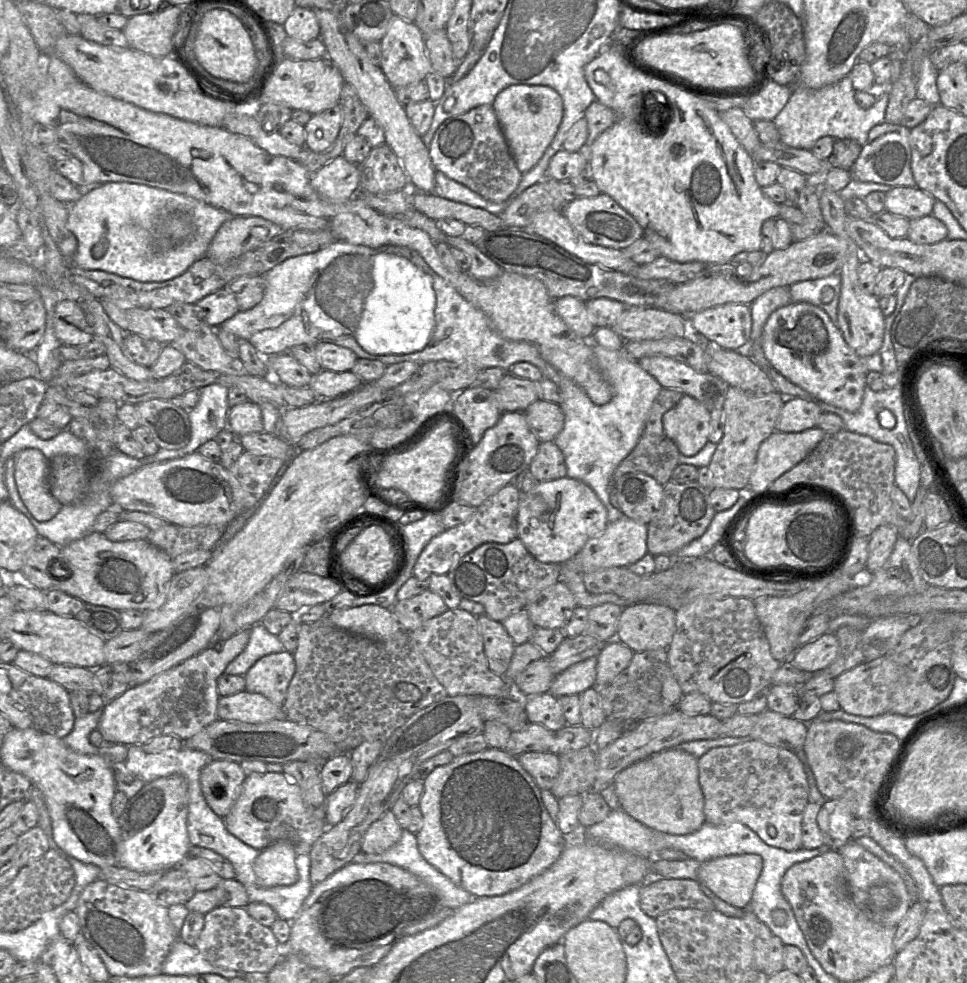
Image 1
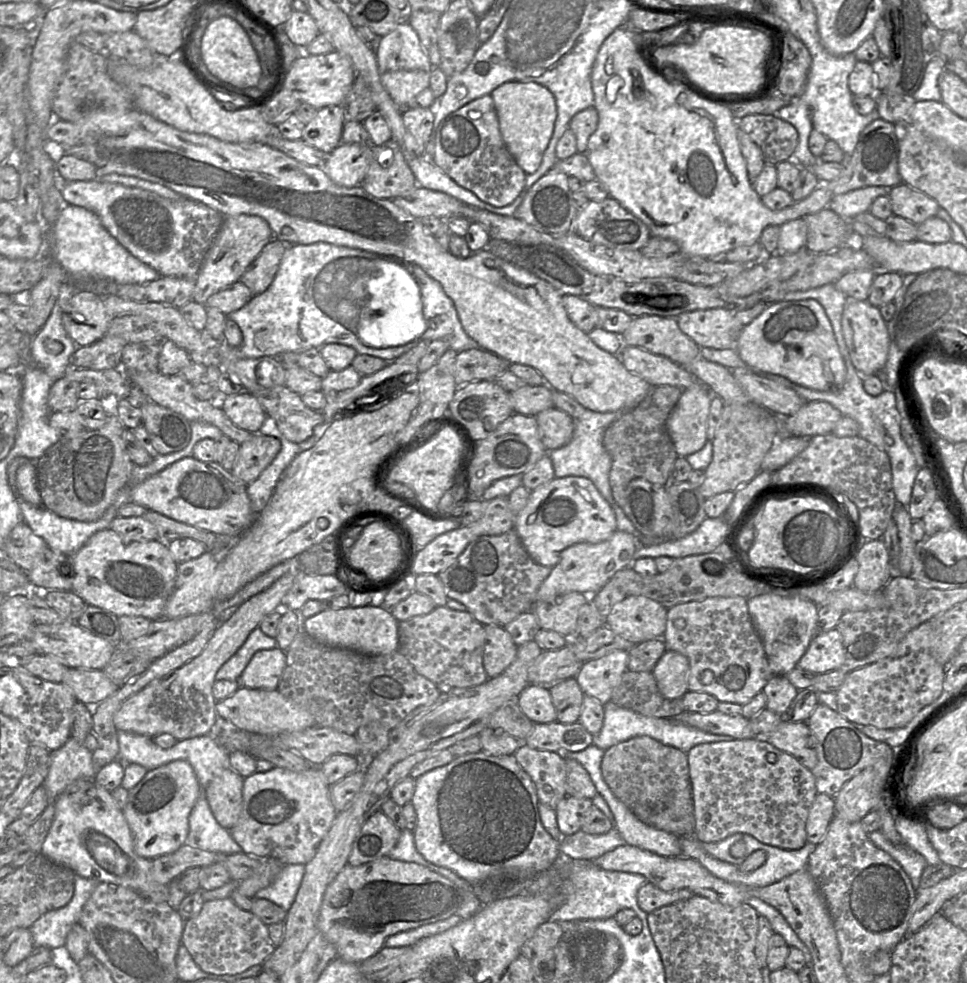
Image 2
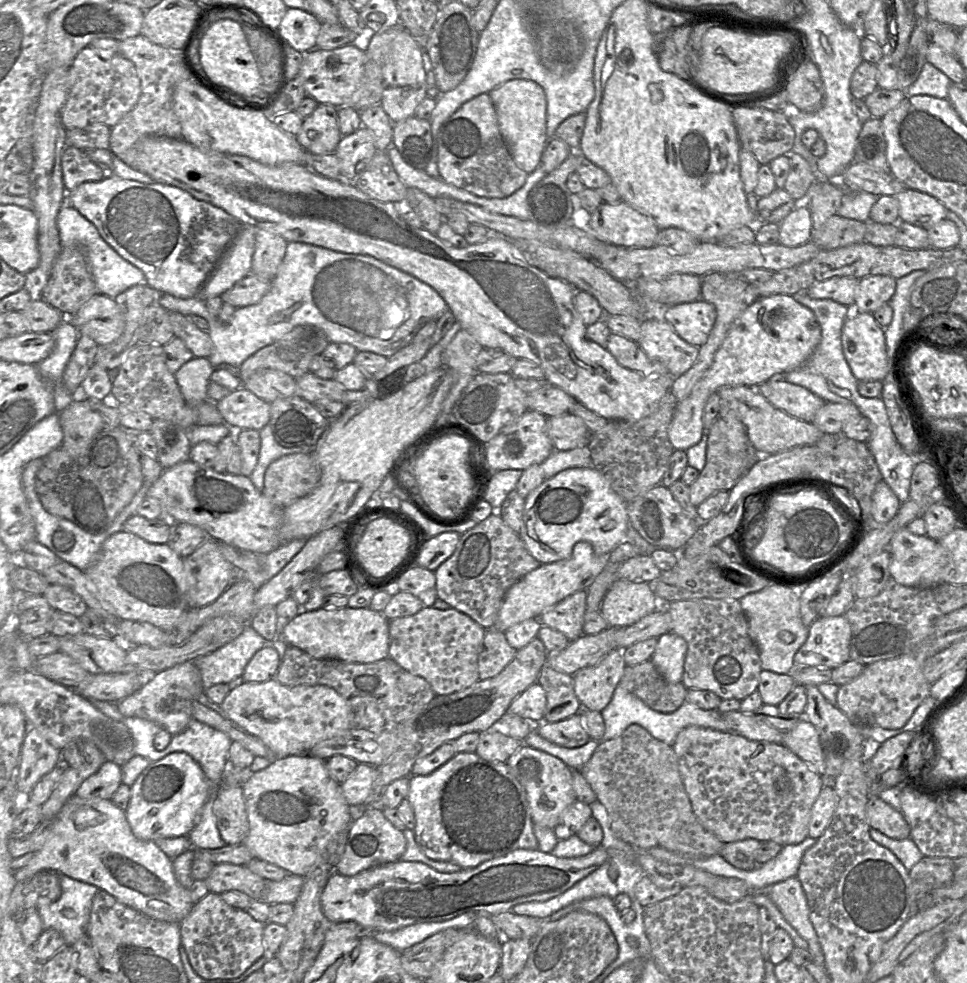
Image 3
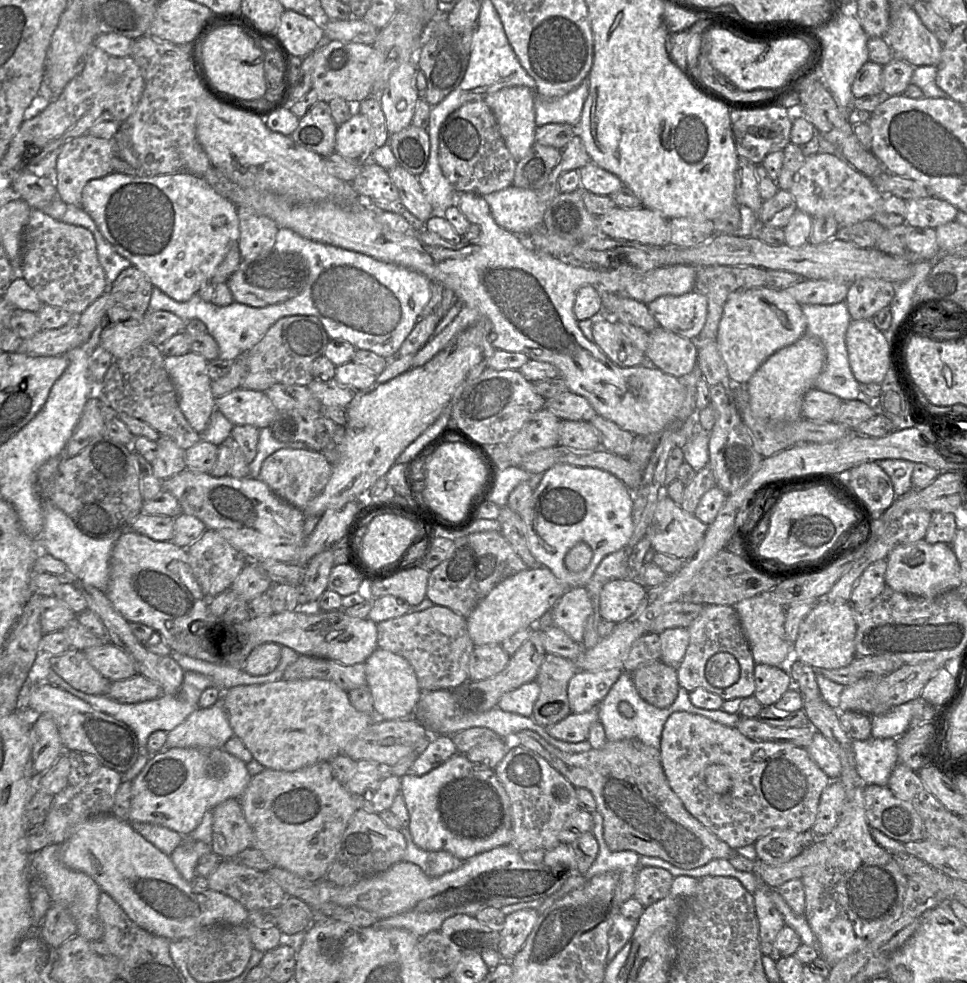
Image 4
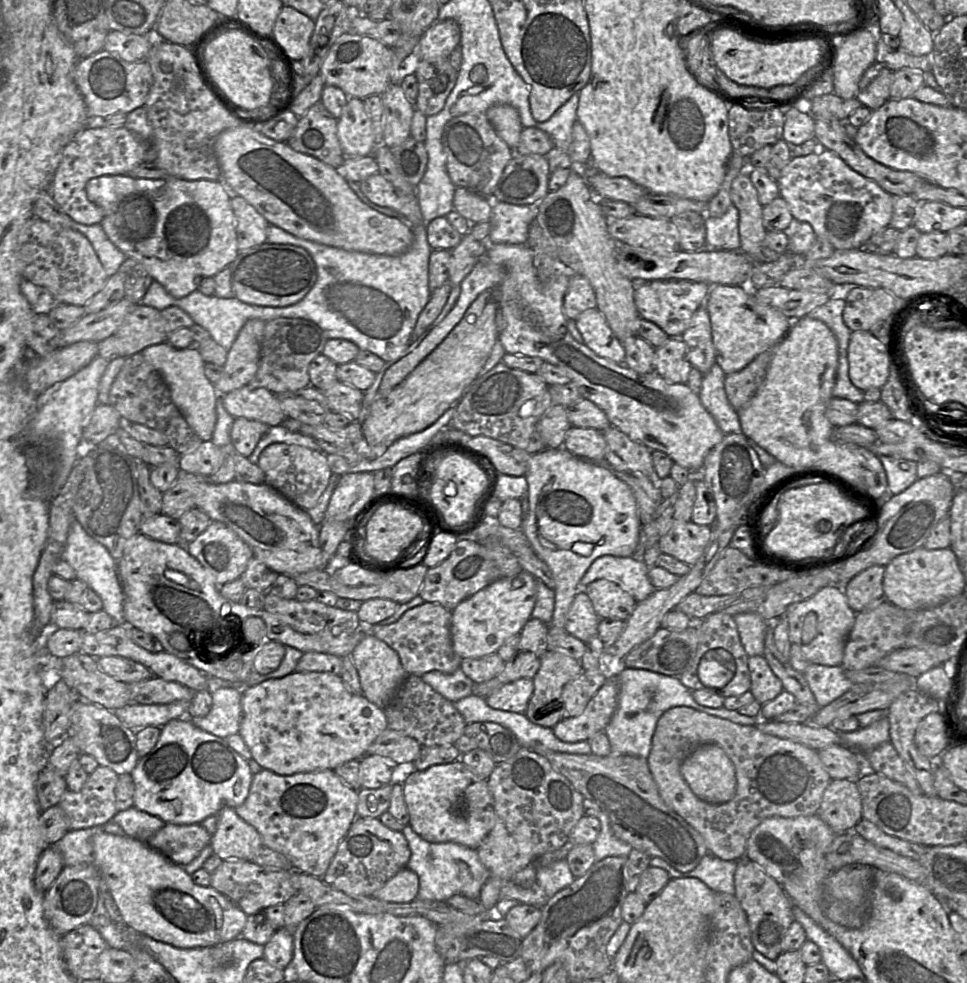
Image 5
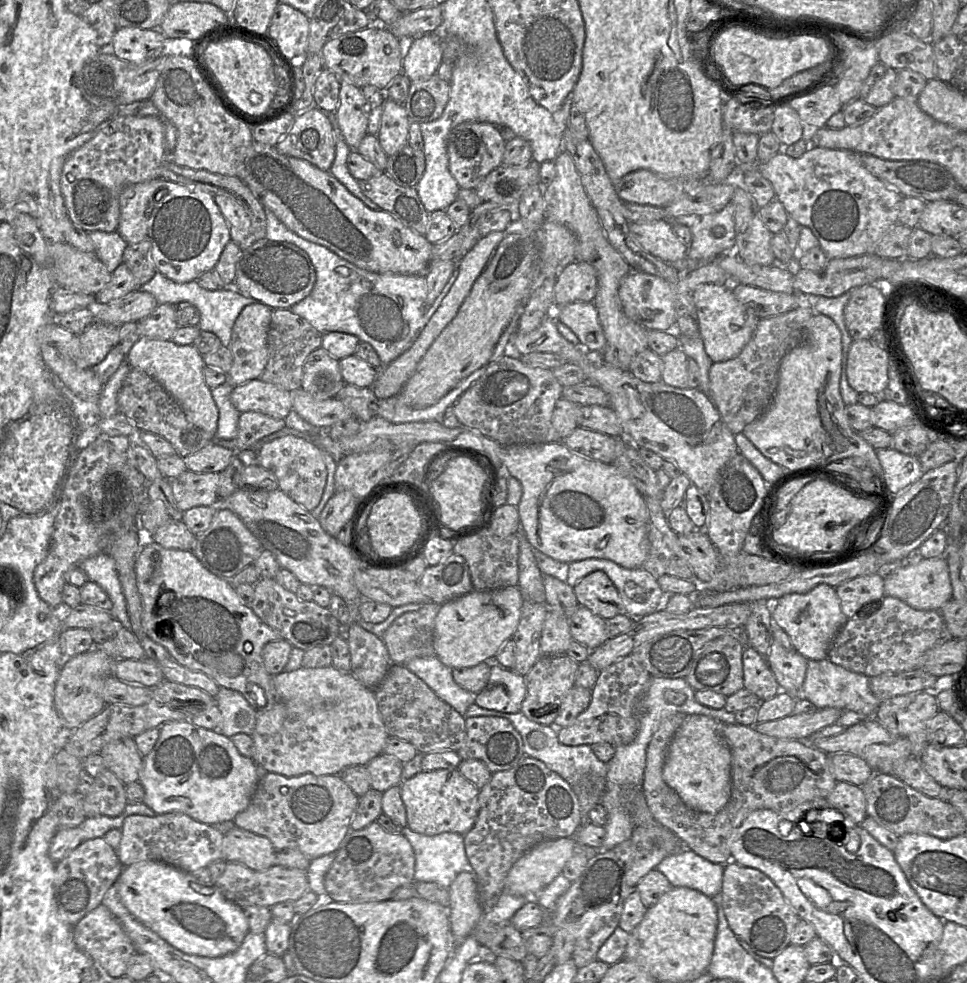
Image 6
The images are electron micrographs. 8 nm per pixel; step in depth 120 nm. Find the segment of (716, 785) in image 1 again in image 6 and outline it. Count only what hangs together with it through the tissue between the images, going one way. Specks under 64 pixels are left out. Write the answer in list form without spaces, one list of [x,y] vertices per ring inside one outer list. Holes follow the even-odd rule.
[[[676,713],[667,717],[653,734],[646,750],[646,765],[642,791],[654,818],[661,825],[680,837],[690,850],[693,850],[693,852],[712,863],[725,865],[731,861],[733,833],[752,812],[760,809],[770,809],[774,811],[791,810],[803,803],[818,798],[826,798],[837,783],[829,767],[829,755],[812,747],[808,741],[771,737],[759,733],[754,726],[723,723],[721,732],[732,754],[731,797],[728,803],[716,813],[693,810],[682,801],[679,795],[669,787],[663,779],[663,767],[669,744],[686,715],[688,714]]]

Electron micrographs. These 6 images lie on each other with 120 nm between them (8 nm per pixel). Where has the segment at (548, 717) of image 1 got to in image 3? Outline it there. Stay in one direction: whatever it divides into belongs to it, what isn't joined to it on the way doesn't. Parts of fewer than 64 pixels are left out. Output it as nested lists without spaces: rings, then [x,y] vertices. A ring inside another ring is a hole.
[[[536,682],[510,704],[507,712],[535,722],[544,722],[546,703],[545,690]]]

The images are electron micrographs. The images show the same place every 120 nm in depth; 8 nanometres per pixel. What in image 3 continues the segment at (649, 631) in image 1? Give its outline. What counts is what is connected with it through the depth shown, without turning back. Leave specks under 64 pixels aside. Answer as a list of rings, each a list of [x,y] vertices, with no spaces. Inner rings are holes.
[[[617,579],[605,594],[600,612],[610,627],[628,627],[661,605],[653,584]]]

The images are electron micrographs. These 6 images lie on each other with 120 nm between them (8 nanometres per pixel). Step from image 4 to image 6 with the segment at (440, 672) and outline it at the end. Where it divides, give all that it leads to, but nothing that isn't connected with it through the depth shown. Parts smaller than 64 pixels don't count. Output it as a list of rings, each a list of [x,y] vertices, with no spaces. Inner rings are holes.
[[[427,602],[419,610],[404,613],[393,621],[381,638],[388,650],[392,664],[404,665],[414,658],[435,656],[434,624],[440,606]]]

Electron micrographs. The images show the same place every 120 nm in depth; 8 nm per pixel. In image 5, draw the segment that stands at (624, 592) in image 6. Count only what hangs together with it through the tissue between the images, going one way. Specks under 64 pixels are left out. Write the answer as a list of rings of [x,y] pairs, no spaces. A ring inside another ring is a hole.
[[[605,555],[597,558],[580,581],[581,589],[598,579],[607,579],[619,585],[636,602],[648,598],[656,589],[649,576],[649,568],[638,557]]]

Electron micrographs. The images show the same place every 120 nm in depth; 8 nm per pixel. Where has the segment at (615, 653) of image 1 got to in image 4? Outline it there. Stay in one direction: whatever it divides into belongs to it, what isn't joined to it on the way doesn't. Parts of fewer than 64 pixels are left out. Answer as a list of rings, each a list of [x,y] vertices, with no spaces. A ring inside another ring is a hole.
[[[622,666],[594,671],[578,670],[567,688],[571,713],[583,713],[598,706],[622,672]]]

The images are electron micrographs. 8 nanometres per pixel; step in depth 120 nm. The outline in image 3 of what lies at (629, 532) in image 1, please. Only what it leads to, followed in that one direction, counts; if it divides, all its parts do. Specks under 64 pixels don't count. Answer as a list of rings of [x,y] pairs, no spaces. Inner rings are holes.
[[[581,541],[574,545],[571,558],[541,564],[508,589],[492,629],[505,632],[525,620],[539,619],[544,611],[568,596],[580,590],[587,590],[606,567],[609,558],[610,554],[597,555],[589,542]]]

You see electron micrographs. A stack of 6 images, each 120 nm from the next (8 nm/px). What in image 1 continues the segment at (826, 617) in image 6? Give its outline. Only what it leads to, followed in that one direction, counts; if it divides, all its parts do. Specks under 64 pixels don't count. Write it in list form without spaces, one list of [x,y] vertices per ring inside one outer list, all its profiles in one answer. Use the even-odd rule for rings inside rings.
[[[827,632],[800,646],[790,660],[798,669],[815,673],[828,667],[835,660],[838,651],[836,634]]]

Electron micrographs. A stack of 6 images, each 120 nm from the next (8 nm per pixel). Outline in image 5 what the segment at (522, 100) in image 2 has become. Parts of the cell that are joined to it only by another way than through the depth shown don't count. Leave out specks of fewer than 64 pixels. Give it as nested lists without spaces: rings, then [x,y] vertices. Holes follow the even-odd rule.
[[[501,104],[491,106],[486,115],[499,137],[515,151],[524,128],[518,111],[510,105]]]

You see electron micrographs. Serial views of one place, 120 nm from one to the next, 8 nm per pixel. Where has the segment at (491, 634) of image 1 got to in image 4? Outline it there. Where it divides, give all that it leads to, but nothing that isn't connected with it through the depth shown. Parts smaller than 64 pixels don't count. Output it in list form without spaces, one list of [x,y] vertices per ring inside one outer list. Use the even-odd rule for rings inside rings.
[[[501,644],[475,646],[469,660],[469,681],[489,679],[508,665],[511,656]]]

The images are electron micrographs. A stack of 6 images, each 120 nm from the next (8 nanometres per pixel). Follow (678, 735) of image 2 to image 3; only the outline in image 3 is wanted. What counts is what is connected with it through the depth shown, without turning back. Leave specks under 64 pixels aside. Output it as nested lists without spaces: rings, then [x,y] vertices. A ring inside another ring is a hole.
[[[620,683],[616,687],[609,704],[601,711],[601,716],[605,725],[605,732],[601,741],[611,740],[620,736],[632,724],[640,725],[654,738],[671,747],[678,733],[688,726],[711,728],[722,732],[728,731],[723,714],[718,709],[704,710],[685,701],[676,711],[661,713],[648,707],[642,700],[627,691]]]

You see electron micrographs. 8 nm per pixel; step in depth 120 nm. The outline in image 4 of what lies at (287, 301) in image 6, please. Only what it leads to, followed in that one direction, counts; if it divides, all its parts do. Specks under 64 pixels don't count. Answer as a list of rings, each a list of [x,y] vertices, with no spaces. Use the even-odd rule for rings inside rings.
[[[272,250],[255,258],[242,259],[227,284],[234,301],[251,307],[265,307],[296,296],[304,288],[307,279],[308,266],[300,255]]]

